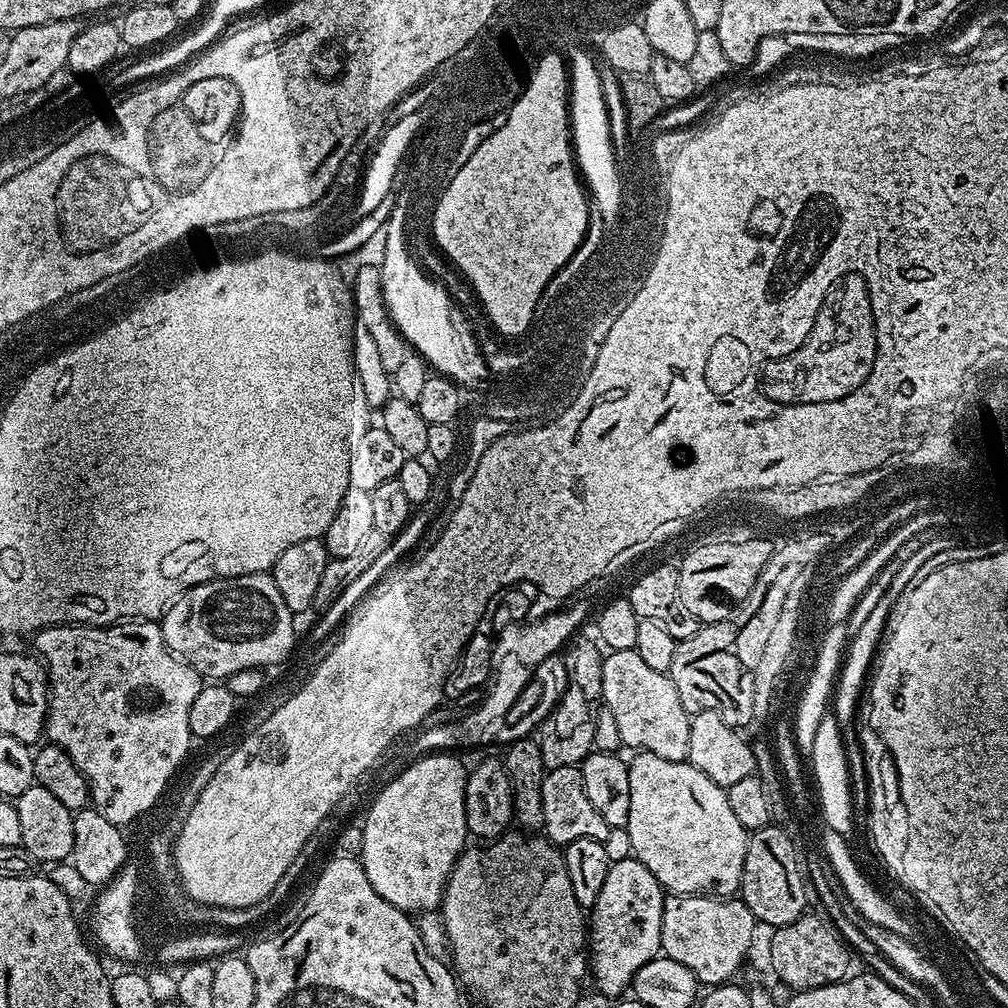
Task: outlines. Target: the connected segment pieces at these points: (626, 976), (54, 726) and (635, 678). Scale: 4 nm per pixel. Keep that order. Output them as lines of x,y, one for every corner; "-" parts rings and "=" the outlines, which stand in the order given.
635,858
617,859
606,874
606,882
598,893
598,902
590,909
590,976
596,979
604,996
619,997
629,991
634,974
661,951
661,920
665,891
646,866
=
135,618
110,624
107,626
93,626
90,624
53,624
51,628
42,628
35,633
35,655
42,661
48,677
48,714
44,722
44,732
49,745
60,748
74,762
74,766
84,776
88,784
88,795
91,807
102,814
109,822
127,826
131,820
139,818
143,812
148,812
156,804
156,799
164,792
168,779
180,768
180,763
188,756
188,751
194,745
194,737
190,730
190,706
194,698
198,698
198,690
202,686
200,673
195,672
185,660
180,659
175,652
171,652
159,623
155,620
137,620
=
635,648
609,651
602,666
603,707
614,714
625,749
658,754
670,762
687,761
690,750
690,714
678,698
671,675
653,670
638,658

